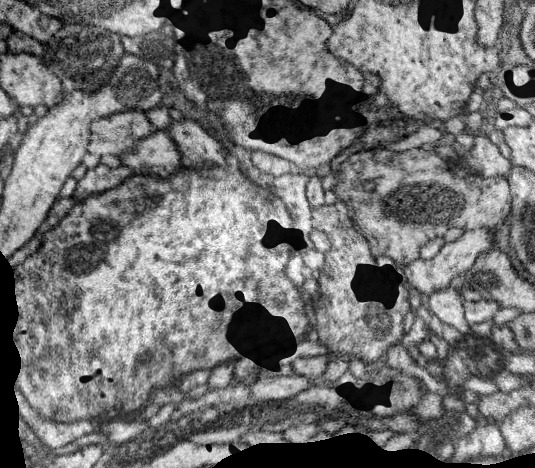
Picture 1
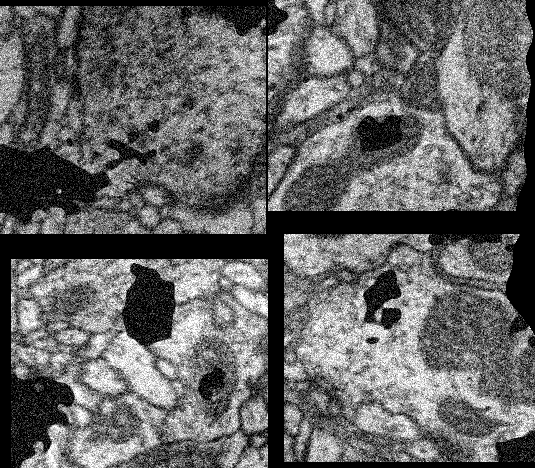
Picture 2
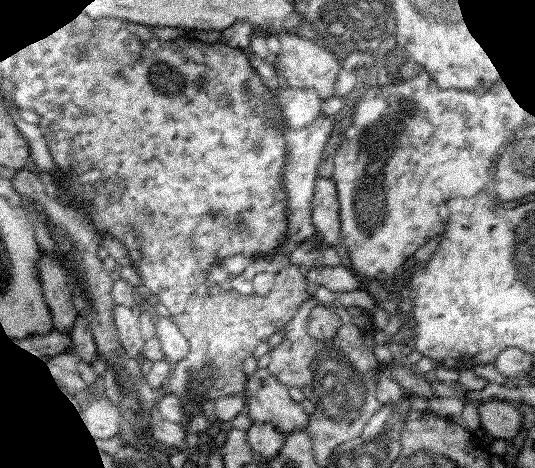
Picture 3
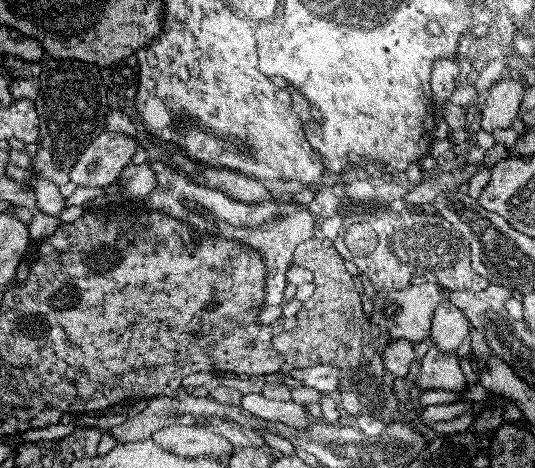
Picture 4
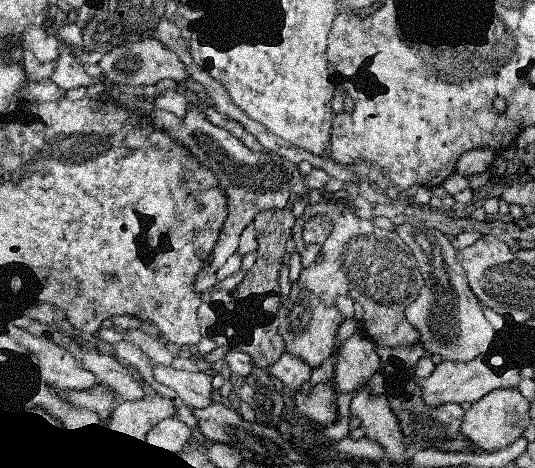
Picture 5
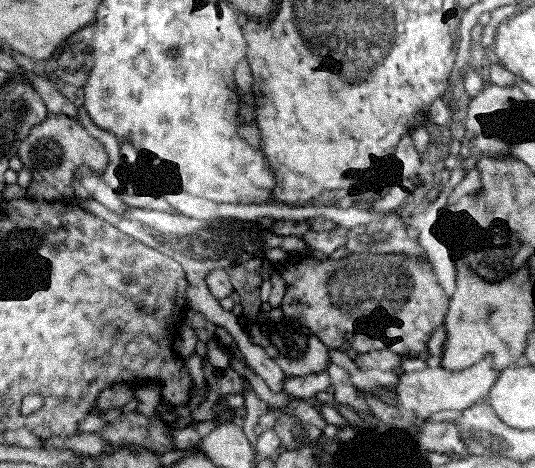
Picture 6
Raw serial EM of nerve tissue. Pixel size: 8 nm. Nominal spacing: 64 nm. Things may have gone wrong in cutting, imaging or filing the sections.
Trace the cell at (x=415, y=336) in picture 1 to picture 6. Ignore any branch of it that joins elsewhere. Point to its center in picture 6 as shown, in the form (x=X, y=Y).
(x=305, y=388)

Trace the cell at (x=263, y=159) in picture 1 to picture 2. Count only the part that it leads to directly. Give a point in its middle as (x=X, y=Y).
(x=272, y=166)

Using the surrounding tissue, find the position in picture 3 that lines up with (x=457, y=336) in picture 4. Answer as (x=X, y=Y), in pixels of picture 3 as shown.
(x=263, y=453)

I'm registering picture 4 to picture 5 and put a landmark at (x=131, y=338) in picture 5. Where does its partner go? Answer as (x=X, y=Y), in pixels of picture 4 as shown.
(x=212, y=388)

